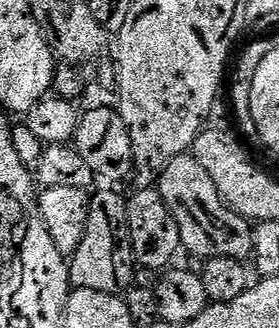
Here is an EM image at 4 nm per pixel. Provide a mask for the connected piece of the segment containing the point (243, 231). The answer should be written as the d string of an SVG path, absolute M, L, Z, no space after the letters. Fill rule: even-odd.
M192 154L172 158L162 169L157 181L172 218L178 223L181 247L190 252L206 252L246 262L254 254L254 228L239 212L233 212L216 190L208 170Z

